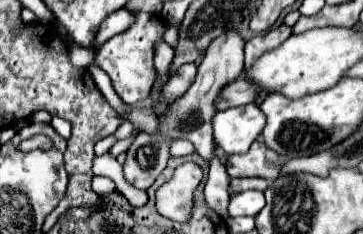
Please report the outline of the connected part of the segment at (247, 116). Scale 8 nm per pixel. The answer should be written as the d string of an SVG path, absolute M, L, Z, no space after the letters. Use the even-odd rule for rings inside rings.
M257 103L231 107L213 117L213 131L217 145L227 153L247 153L251 143L261 135L265 115Z

